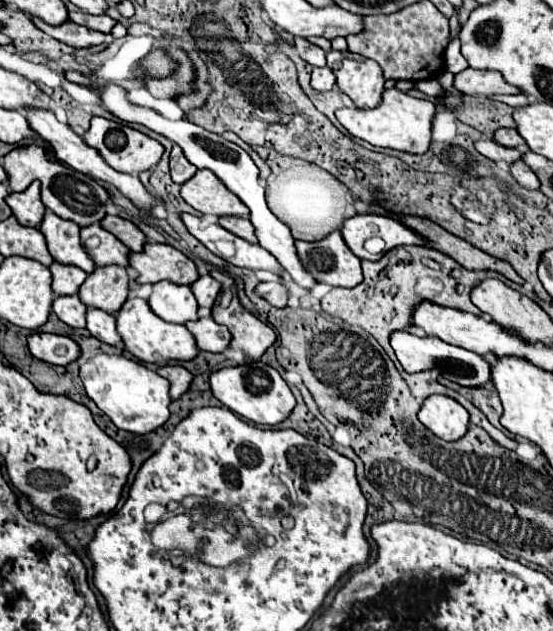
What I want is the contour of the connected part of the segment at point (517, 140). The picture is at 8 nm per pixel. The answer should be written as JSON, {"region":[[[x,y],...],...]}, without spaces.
{"region":[[[501,128],[495,132],[495,140],[497,144],[505,146],[505,148],[523,148],[525,140],[521,140],[519,132],[515,128]]]}

